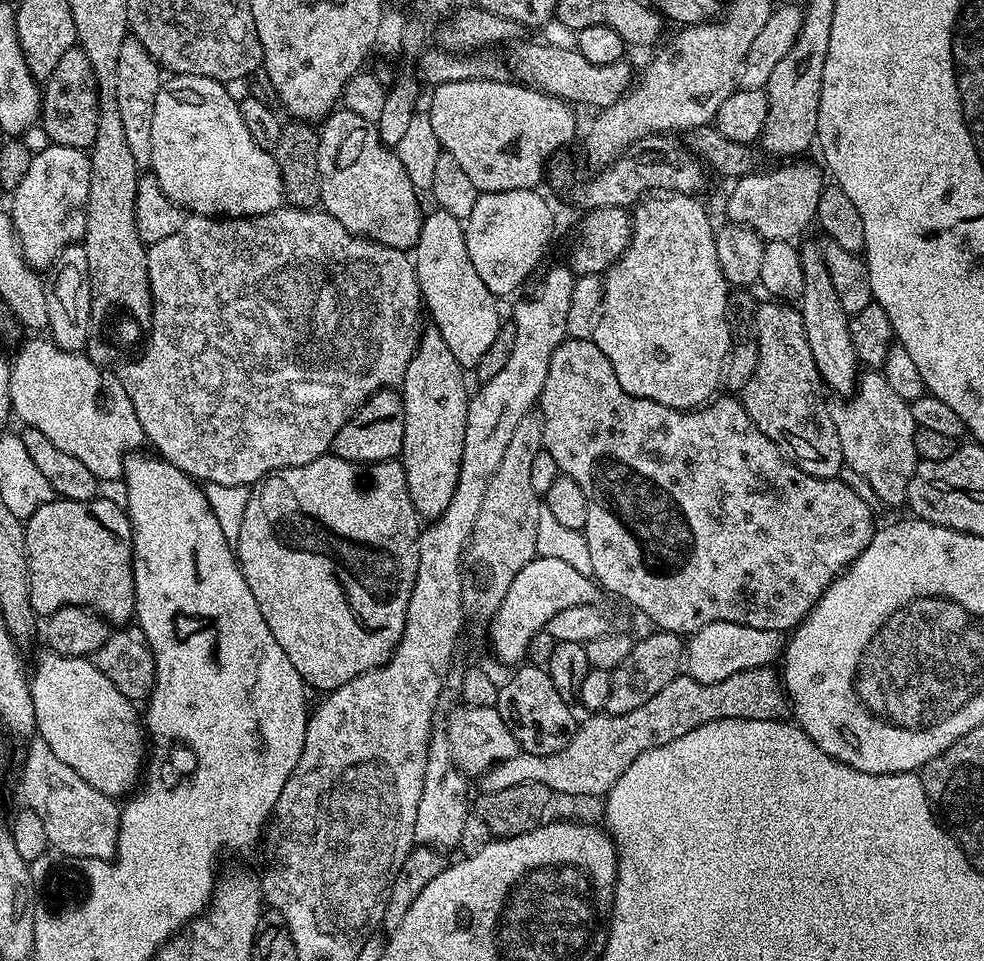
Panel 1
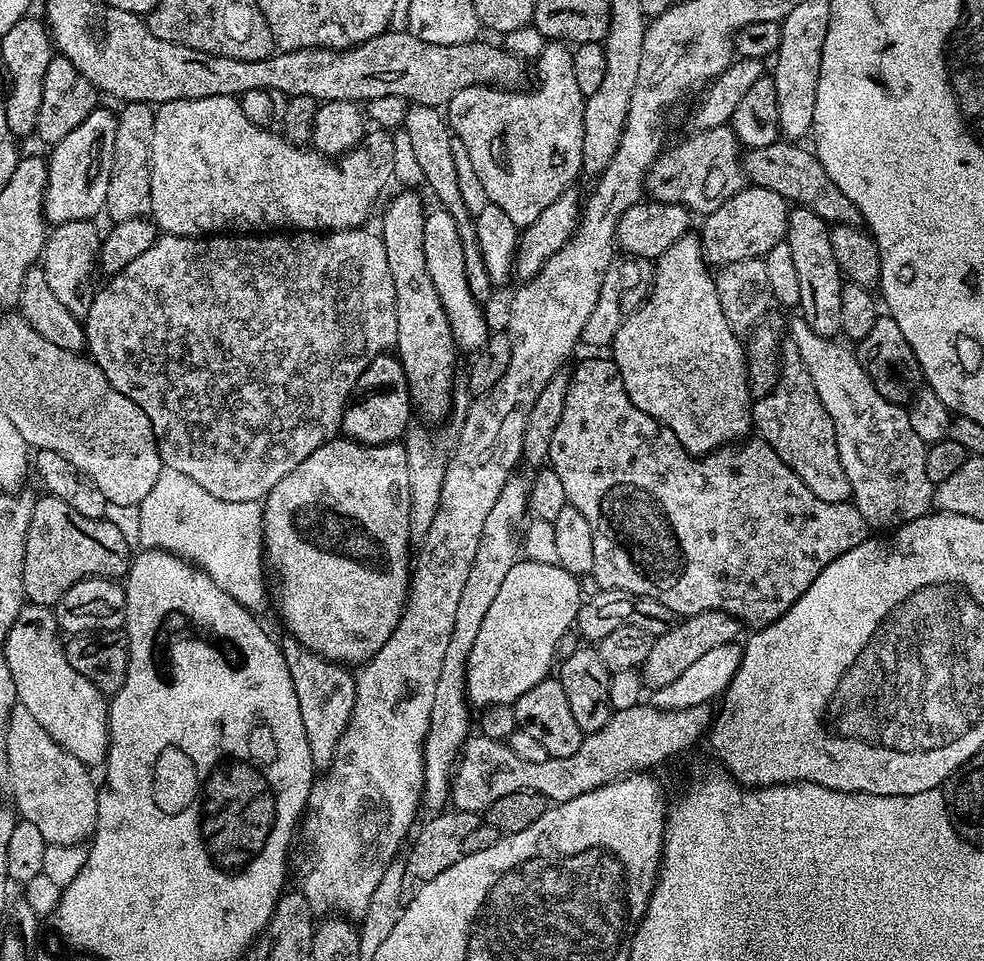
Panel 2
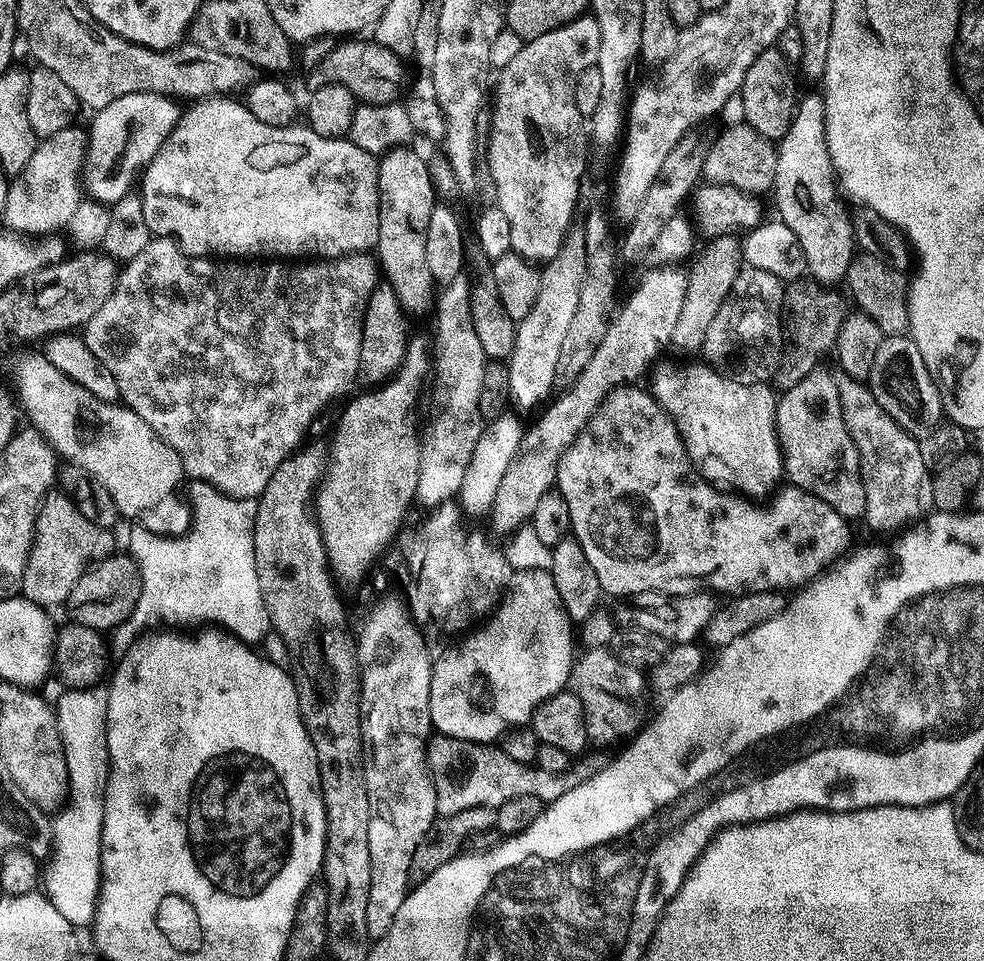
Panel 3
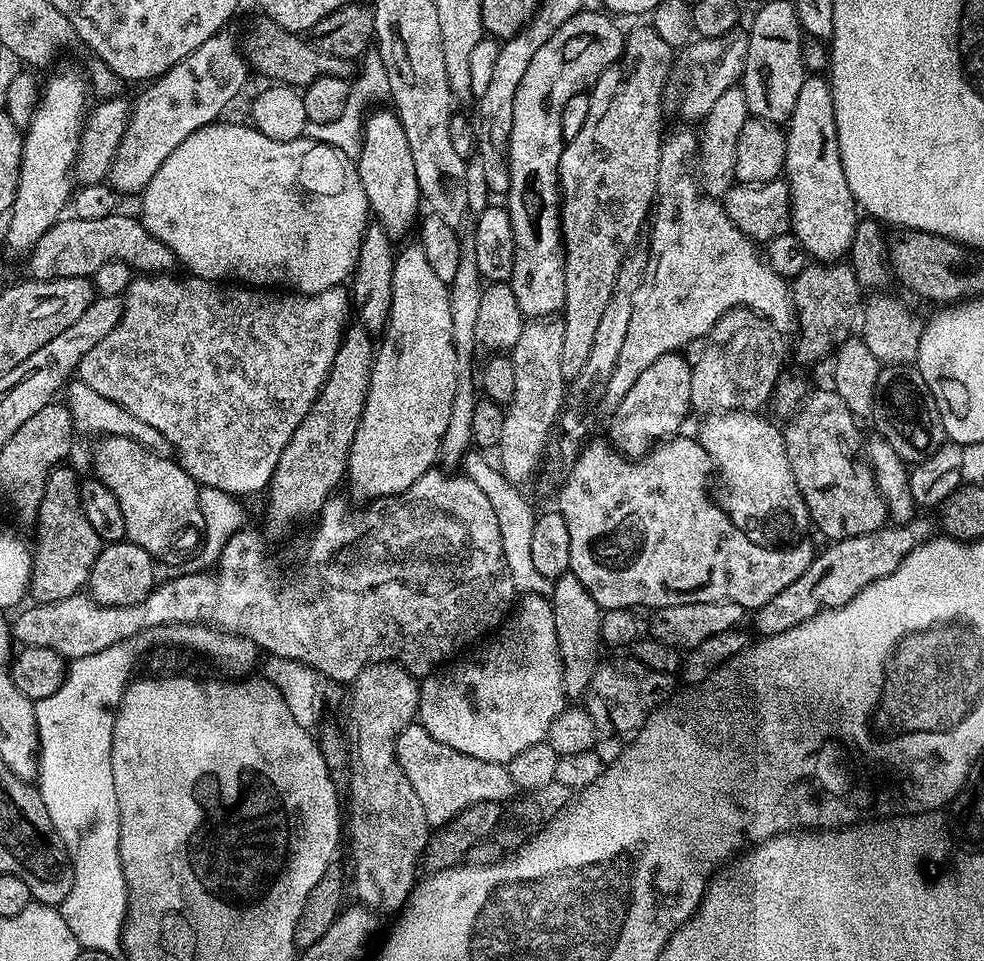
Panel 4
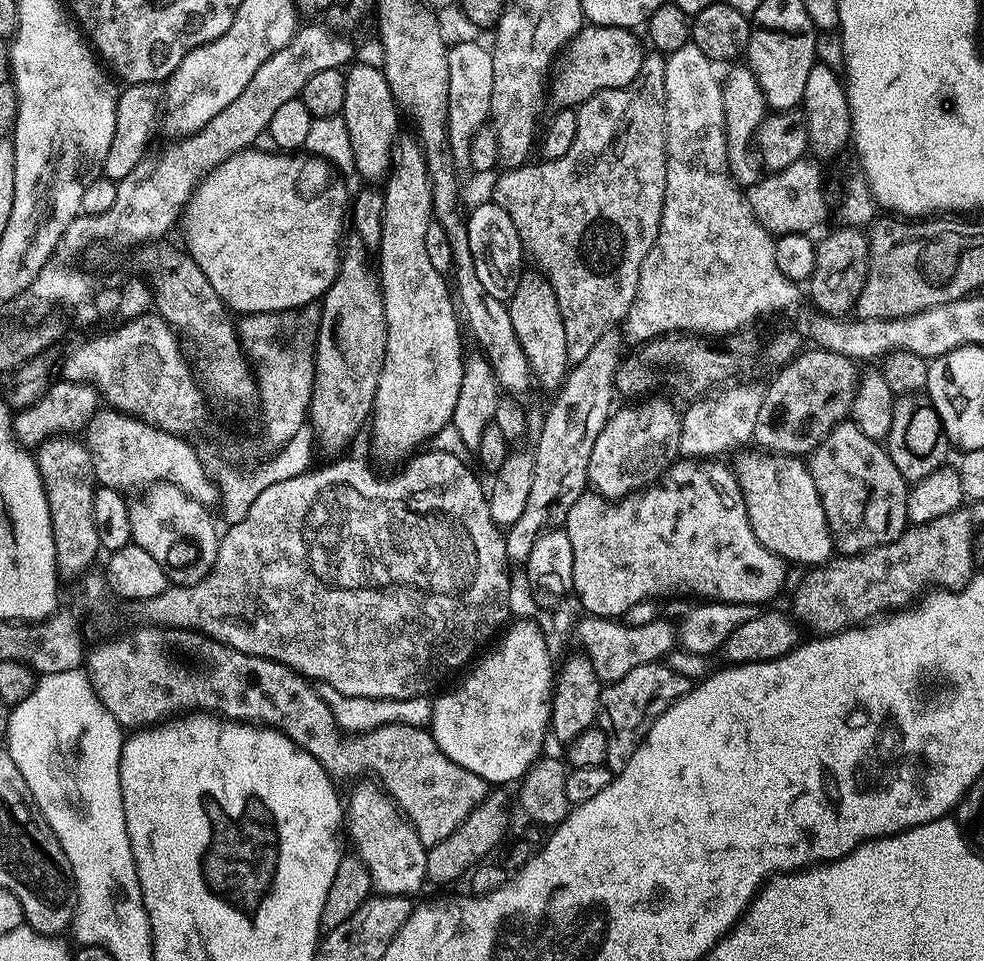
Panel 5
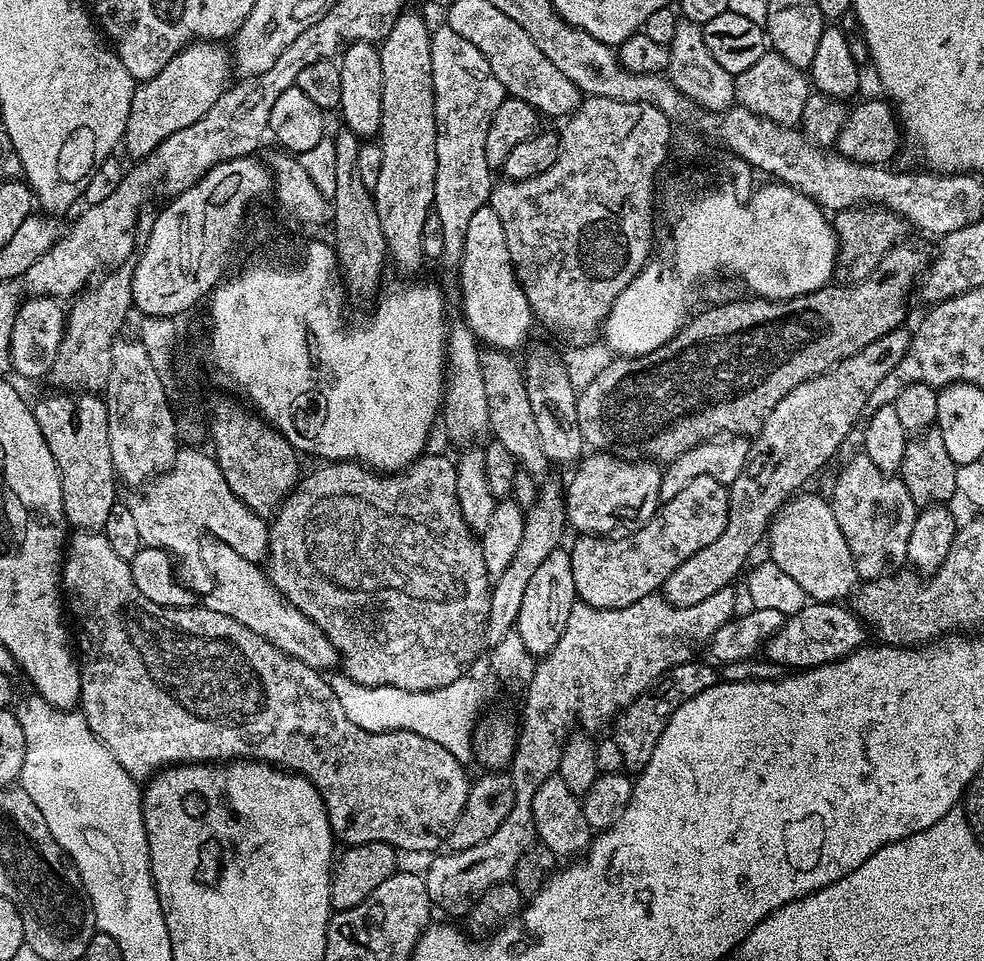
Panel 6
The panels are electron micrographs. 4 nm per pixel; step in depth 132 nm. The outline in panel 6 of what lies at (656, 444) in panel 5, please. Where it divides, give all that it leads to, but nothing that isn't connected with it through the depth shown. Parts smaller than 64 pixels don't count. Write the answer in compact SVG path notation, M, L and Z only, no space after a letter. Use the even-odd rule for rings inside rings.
M593 451L575 465L576 473L566 484L564 505L568 523L585 536L615 537L641 528L660 507L662 468L651 460L625 460L610 452Z

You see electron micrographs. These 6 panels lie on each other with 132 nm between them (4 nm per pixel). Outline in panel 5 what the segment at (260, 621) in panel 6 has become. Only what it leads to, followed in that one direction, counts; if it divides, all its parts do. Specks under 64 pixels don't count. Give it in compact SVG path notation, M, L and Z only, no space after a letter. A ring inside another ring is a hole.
M157 484L151 487L145 498L144 504L133 503L130 507L130 530L132 543L142 546L146 554L154 554L154 558L167 561L168 547L175 542L176 536L185 536L196 543L200 551L200 560L204 564L188 564L185 568L173 571L170 576L171 583L179 586L182 584L196 584L204 579L209 571L216 566L218 546L220 545L221 529L216 529L216 520L211 516L209 505L190 498L181 488L173 484Z

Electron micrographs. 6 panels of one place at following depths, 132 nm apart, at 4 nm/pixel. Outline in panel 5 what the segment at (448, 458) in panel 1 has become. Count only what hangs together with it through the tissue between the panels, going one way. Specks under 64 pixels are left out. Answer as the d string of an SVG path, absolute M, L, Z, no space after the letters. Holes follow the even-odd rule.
M355 64L346 72L346 102L342 115L346 130L350 130L356 176L364 182L380 182L392 167L392 145L398 139L396 127L400 124L401 113L383 71L377 65L375 68L372 64Z

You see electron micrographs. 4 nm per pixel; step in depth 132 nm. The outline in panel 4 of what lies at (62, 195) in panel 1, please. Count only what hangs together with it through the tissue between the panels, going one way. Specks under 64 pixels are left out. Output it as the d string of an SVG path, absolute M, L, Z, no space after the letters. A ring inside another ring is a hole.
M221 30L211 36L198 50L180 60L169 72L157 76L136 104L131 105L128 125L122 142L112 163L110 183L117 193L140 194L145 186L158 174L158 166L194 134L207 124L215 124L221 119L224 107L244 88L250 77L250 65L243 51L236 52L236 40Z

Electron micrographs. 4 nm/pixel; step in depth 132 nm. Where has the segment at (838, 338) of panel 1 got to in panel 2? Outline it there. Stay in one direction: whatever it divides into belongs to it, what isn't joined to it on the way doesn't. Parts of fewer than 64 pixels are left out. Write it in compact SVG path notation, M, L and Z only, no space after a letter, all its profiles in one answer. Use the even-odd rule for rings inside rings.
M796 206L788 213L788 235L786 242L794 257L794 267L800 283L798 312L815 334L836 338L841 335L842 289L845 281L834 258L834 246L830 246L830 225L810 210Z

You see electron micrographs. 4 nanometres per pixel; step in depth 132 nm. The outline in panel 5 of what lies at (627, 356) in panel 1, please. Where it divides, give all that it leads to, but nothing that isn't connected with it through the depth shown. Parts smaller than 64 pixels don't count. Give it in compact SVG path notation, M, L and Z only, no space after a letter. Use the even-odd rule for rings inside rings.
M759 455L744 456L734 464L754 538L789 565L821 566L828 563L834 556L832 531L828 528L820 495L807 463L794 456Z

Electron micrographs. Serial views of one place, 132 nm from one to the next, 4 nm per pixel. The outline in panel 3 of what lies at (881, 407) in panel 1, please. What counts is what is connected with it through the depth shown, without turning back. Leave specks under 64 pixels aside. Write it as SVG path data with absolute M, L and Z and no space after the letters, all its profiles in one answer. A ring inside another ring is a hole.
M841 377L839 386L839 401L842 402L843 421L855 448L859 454L860 473L863 476L863 489L866 490L866 510L863 521L876 532L897 533L915 524L933 511L932 483L928 481L930 466L922 459L919 441L902 430L900 426L880 406L865 383L852 377Z

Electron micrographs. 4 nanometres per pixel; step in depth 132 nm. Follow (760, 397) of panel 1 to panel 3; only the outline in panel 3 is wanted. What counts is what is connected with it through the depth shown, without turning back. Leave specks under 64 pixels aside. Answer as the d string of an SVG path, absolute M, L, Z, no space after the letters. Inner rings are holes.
M818 366L814 370L810 370L810 374L806 374L806 378L802 378L802 382L797 382L794 386L790 386L790 390L779 393L776 401L776 438L780 443L780 455L784 457L784 476L787 477L795 487L806 490L810 494L814 494L814 498L822 498L822 502L826 502L834 510L838 510L838 514L842 514L845 520L849 522L859 521L866 510L866 490L863 489L863 476L860 473L859 454L852 442L846 428L846 422L842 416L842 402L839 401L839 386L837 377L832 377L830 373L824 369L824 366Z

